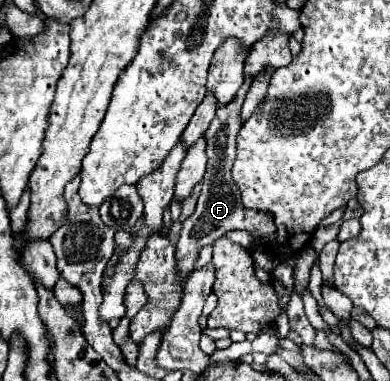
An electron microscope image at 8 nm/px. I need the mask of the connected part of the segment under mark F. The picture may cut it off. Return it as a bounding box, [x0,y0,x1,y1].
[177,79,273,285]

